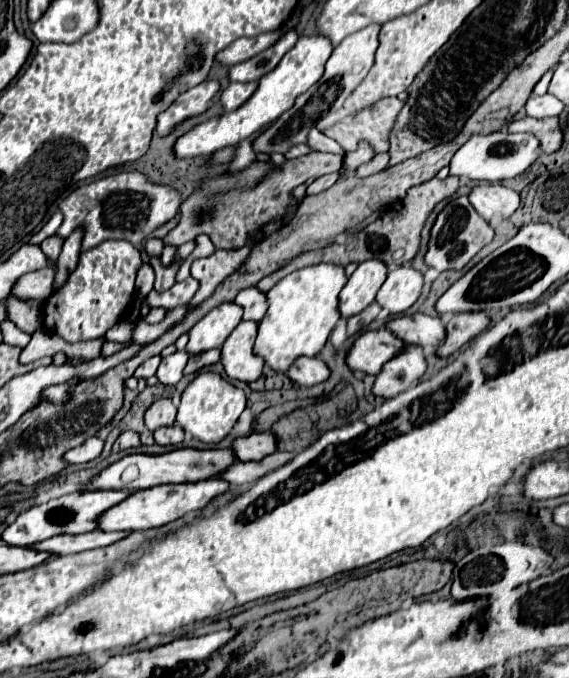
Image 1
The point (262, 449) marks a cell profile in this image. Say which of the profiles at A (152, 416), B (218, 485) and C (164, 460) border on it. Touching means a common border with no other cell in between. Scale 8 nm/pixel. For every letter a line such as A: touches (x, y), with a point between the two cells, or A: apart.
A: apart
B: apart
C: touches (233, 454)

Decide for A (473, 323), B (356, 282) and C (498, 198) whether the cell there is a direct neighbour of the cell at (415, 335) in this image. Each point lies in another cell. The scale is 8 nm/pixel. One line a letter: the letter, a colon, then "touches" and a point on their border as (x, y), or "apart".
A: touches (444, 335)
B: apart
C: apart

